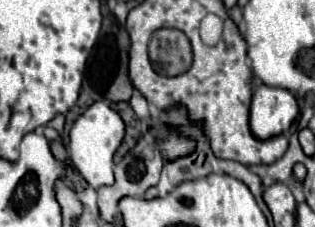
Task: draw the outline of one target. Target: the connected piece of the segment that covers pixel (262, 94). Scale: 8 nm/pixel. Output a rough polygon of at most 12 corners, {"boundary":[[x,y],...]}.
{"boundary":[[261,83],[249,127],[267,141],[289,131],[299,115],[287,89]]}

